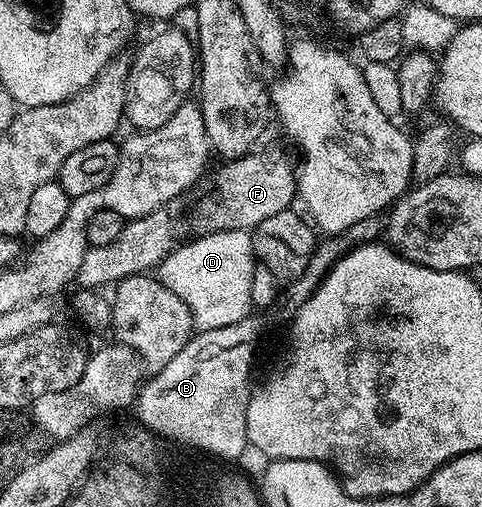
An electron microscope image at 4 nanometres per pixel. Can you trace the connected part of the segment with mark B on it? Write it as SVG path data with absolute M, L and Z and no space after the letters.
M250 314L239 320L236 325L225 328L202 330L192 336L165 364L165 368L154 371L140 385L135 397L133 412L138 425L153 428L153 432L160 439L172 438L183 446L192 446L195 450L207 452L227 460L239 457L249 443L247 440L248 402L251 399L253 381L251 370L259 340L265 330L264 318L259 314Z

